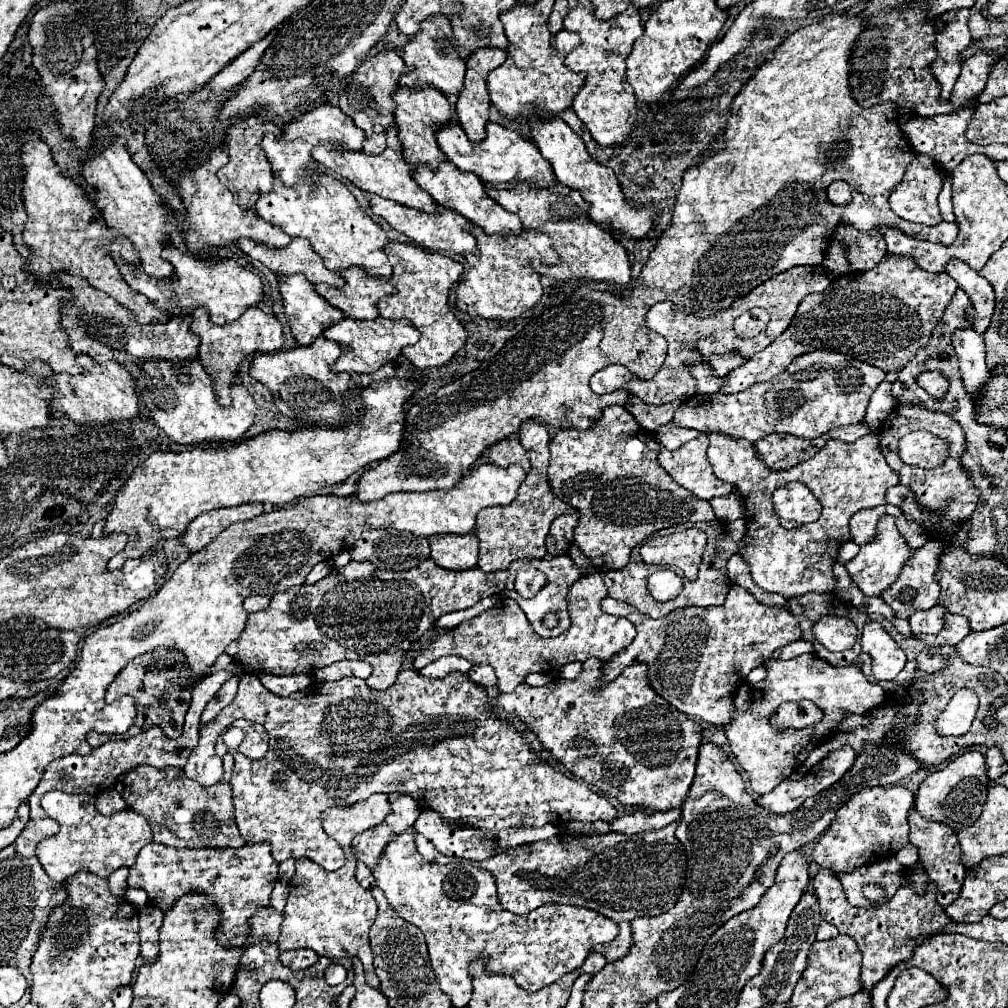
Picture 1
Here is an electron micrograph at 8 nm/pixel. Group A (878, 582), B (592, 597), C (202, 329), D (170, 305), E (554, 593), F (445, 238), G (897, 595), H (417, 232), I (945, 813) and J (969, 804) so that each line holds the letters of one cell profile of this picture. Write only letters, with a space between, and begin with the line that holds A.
A
B
C
D
E
F H
G
I J

